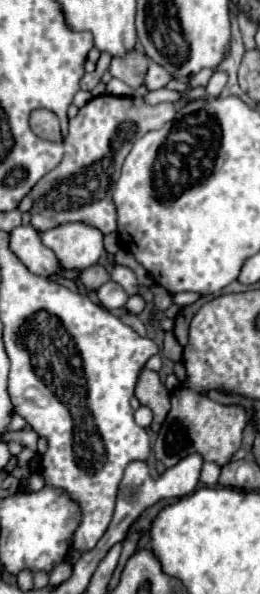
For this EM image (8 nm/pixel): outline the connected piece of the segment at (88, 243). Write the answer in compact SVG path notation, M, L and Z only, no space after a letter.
M63 224L41 234L43 244L55 252L63 270L85 270L99 262L103 248L103 234L91 226Z

